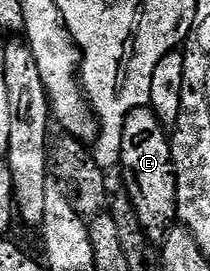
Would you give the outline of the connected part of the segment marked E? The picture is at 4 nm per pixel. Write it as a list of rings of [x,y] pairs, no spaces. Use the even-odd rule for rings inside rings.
[[[148,106],[135,108],[125,117],[120,170],[125,177],[124,193],[129,195],[131,204],[139,216],[139,224],[150,239],[164,239],[170,227],[178,221],[177,171],[173,168],[170,135]]]

